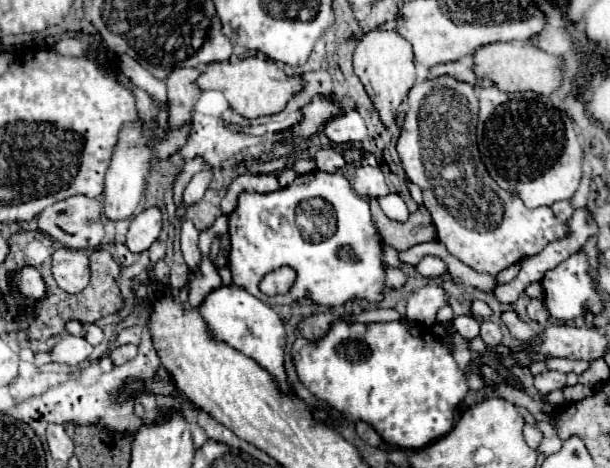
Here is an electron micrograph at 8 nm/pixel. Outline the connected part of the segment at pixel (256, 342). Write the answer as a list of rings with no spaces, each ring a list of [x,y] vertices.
[[[231,283],[231,285],[221,285],[221,287],[213,289],[203,299],[203,303],[199,305],[197,311],[205,319],[215,341],[227,343],[229,347],[255,359],[261,367],[265,367],[267,371],[271,371],[271,375],[275,375],[275,379],[279,381],[281,387],[289,389],[285,367],[283,367],[285,327],[283,327],[283,321],[279,319],[279,315],[271,307],[261,303],[257,297],[249,295],[243,287]]]

